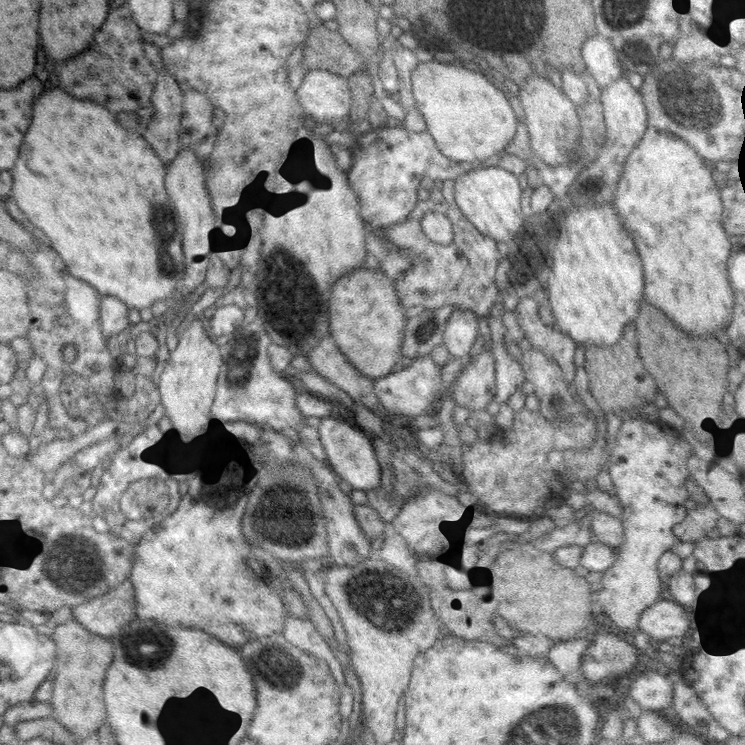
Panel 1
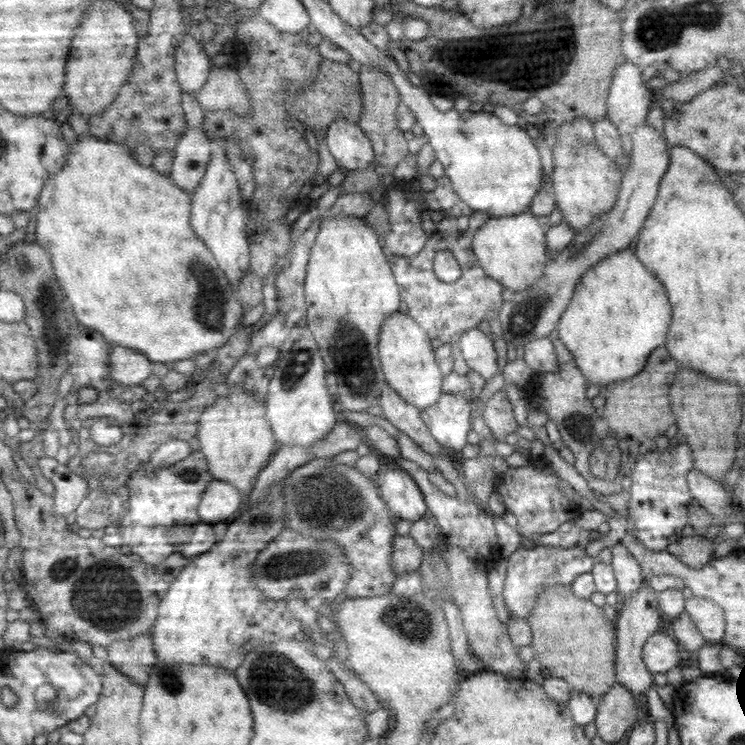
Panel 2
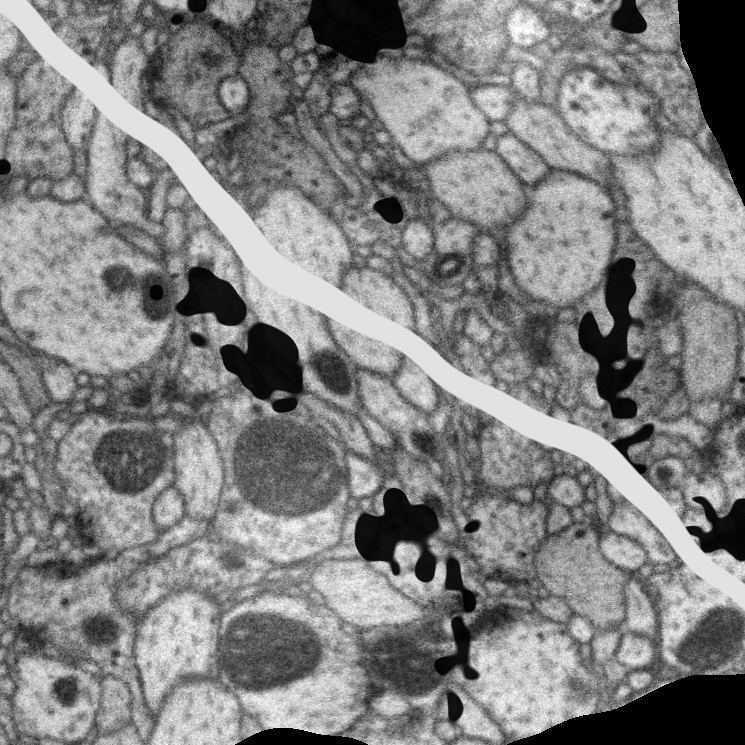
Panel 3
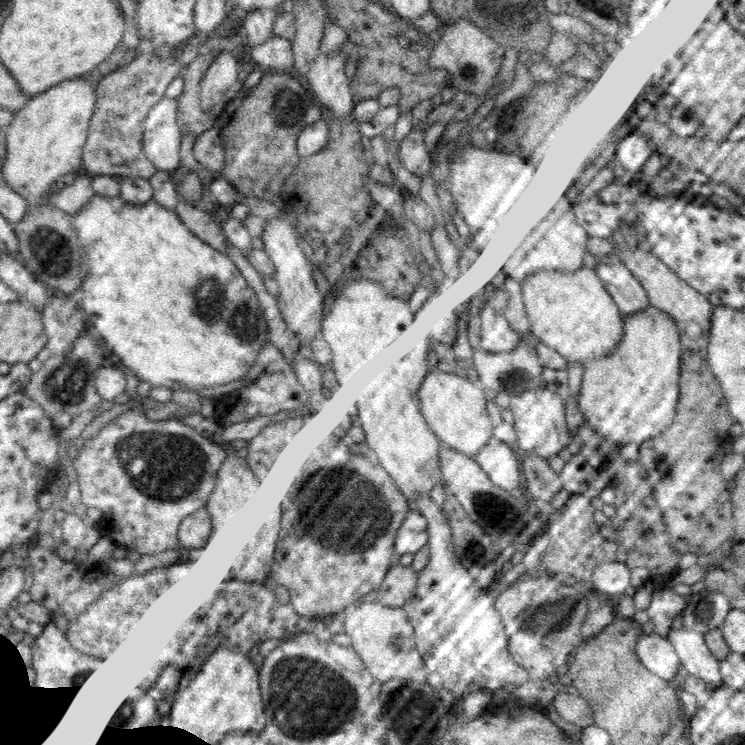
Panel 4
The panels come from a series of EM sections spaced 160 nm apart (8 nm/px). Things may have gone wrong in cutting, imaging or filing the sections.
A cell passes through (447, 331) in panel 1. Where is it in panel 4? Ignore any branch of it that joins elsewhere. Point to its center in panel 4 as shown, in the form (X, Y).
(496, 337)

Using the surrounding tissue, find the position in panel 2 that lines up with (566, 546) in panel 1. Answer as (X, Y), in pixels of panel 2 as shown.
(586, 568)

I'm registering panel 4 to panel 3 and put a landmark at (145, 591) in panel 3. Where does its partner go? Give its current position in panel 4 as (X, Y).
(194, 622)

